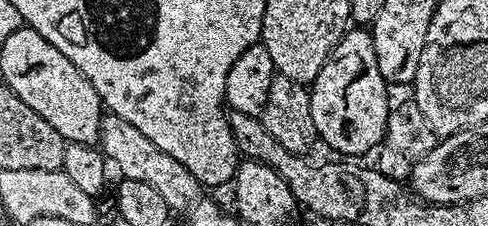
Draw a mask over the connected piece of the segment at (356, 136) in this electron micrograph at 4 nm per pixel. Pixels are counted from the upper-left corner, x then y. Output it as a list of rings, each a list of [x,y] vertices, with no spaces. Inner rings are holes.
[[[351,27],[343,34],[342,39],[333,47],[327,62],[321,67],[317,79],[309,86],[309,96],[313,107],[313,123],[318,140],[323,141],[331,149],[336,149],[336,154],[347,159],[362,158],[362,153],[367,153],[376,148],[382,142],[387,130],[387,92],[389,86],[383,80],[381,71],[377,67],[377,51],[373,47],[373,39],[370,32],[363,27]]]

